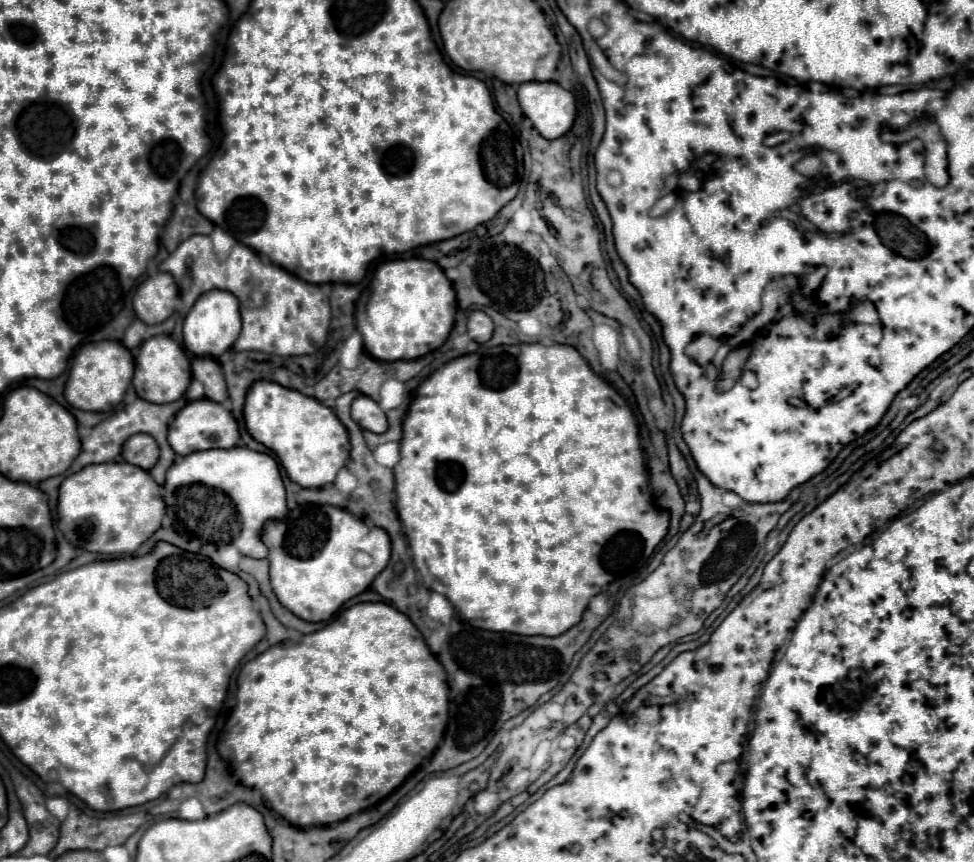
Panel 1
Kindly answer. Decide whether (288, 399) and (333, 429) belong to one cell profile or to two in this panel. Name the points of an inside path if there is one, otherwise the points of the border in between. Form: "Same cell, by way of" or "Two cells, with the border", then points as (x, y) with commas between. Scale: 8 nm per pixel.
Same cell, by way of (304, 428)

